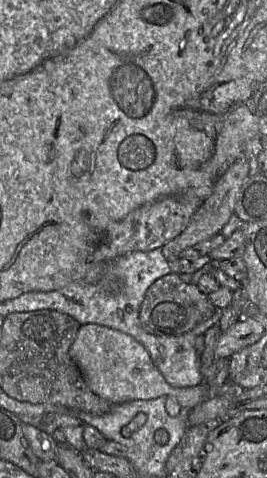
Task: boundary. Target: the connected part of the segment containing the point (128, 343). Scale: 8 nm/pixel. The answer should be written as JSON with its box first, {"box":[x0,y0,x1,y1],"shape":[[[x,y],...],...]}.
{"box":[70,324,210,410],"shape":[[[98,324],[82,325],[70,348],[70,356],[79,368],[89,389],[111,404],[122,404],[132,400],[147,400],[159,396],[174,397],[183,409],[192,410],[210,397],[204,381],[197,386],[173,388],[154,365],[146,348],[130,335]]]}

